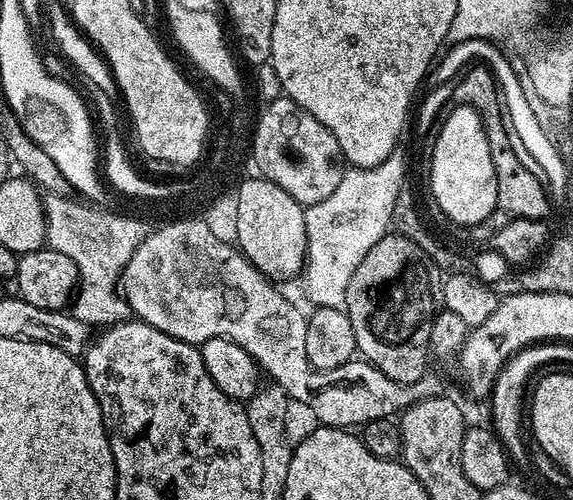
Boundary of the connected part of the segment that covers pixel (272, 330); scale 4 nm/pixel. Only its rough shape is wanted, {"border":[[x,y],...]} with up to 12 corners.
{"border":[[191,219],[150,229],[120,293],[140,321],[229,338],[324,425],[423,398],[354,360],[307,360],[307,318],[232,241]]}

